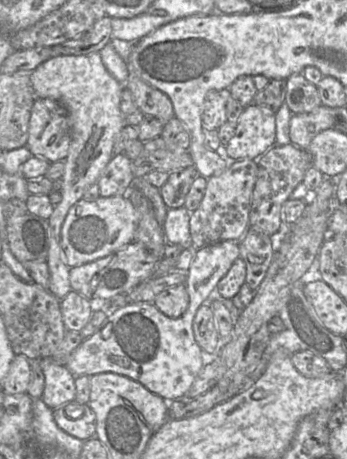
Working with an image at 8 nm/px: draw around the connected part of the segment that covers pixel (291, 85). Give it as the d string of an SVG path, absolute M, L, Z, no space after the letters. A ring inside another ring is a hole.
M302 73L286 79L284 102L292 114L309 113L321 105L317 86L307 81Z

